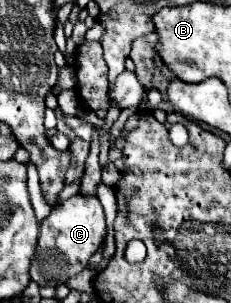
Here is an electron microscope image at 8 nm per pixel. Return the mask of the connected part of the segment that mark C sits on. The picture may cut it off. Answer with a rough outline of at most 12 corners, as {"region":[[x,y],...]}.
{"region":[[71,196],[41,224],[31,280],[77,276],[107,236],[95,196]]}

